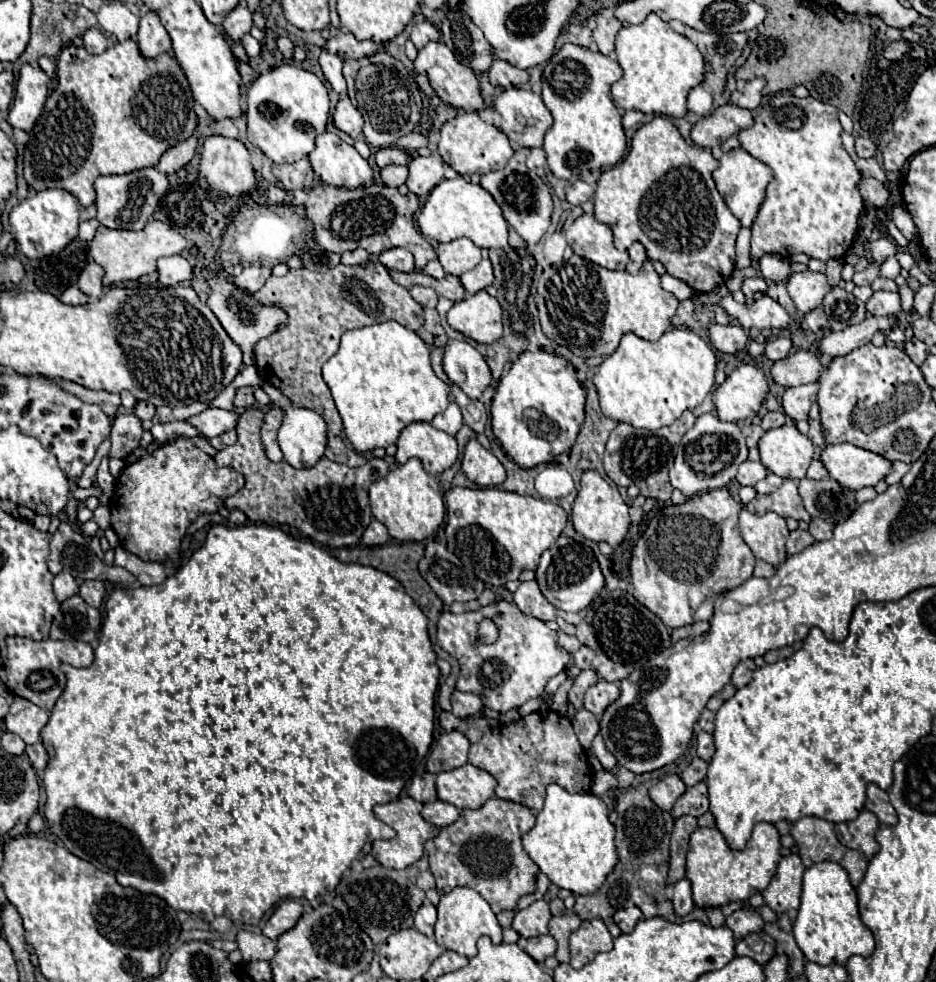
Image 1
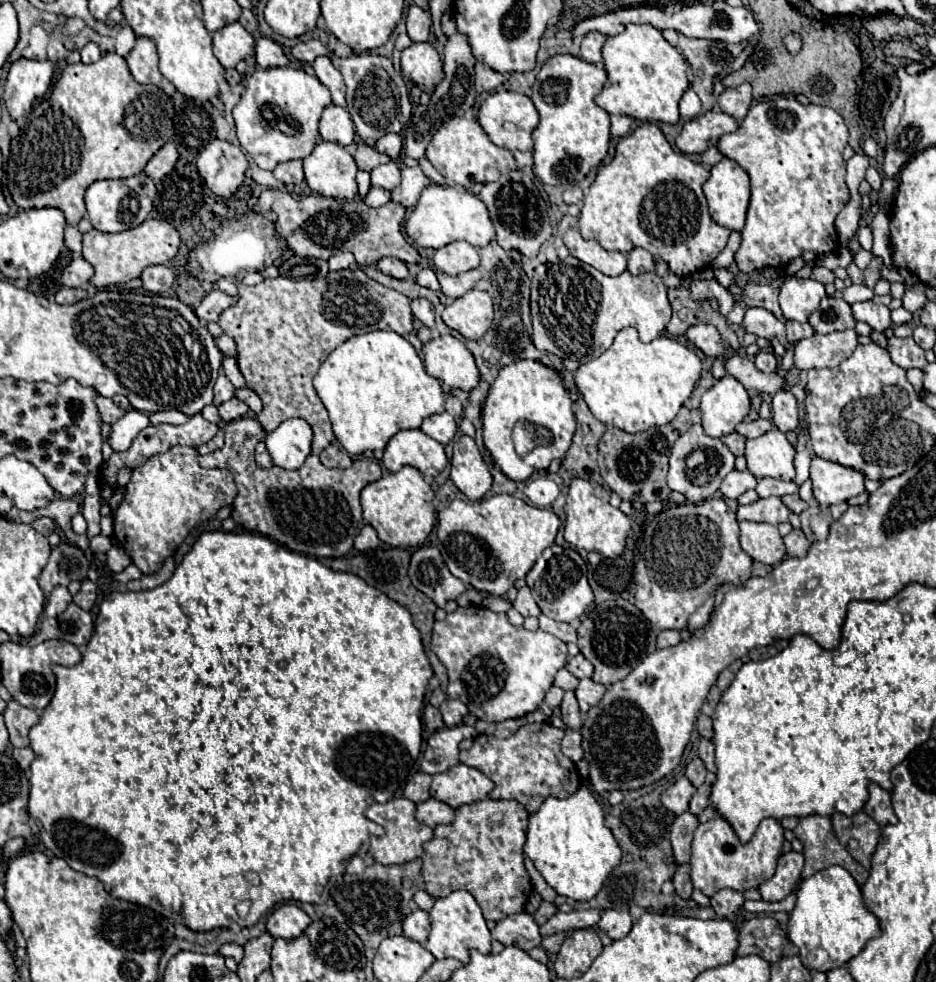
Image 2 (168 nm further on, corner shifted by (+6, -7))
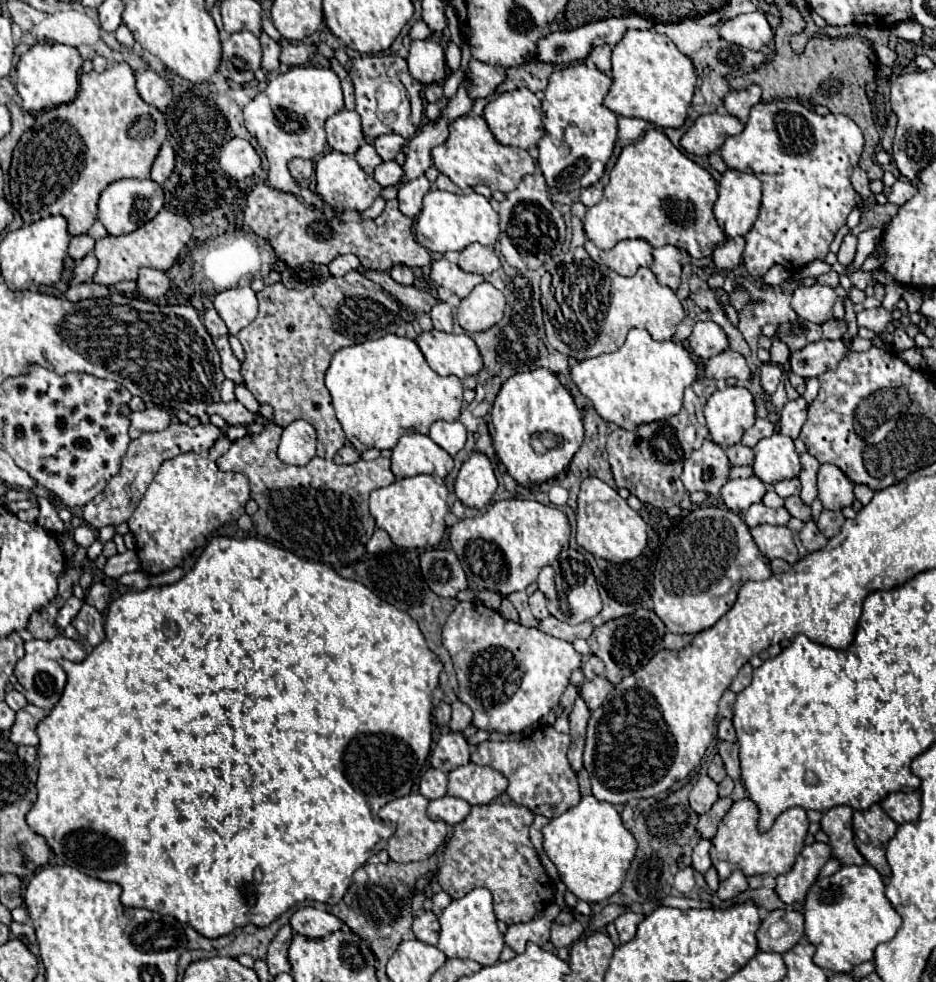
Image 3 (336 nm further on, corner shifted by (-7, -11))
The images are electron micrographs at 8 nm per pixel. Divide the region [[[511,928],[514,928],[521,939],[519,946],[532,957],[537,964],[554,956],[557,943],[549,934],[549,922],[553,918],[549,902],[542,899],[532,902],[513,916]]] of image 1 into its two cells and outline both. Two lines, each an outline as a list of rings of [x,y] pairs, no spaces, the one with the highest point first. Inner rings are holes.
[[[539,899],[513,917],[511,928],[520,934],[521,939],[526,939],[548,934],[549,922],[553,914],[551,914],[549,902]]]
[[[549,933],[542,936],[520,939],[519,946],[537,964],[541,965],[543,965],[544,960],[554,956],[557,949],[556,940]]]

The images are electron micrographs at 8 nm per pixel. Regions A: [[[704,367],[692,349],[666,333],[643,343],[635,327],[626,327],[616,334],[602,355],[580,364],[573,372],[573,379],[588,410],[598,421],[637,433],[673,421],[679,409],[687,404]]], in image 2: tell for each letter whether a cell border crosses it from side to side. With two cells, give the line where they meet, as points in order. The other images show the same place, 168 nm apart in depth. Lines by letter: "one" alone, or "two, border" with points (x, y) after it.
A: one

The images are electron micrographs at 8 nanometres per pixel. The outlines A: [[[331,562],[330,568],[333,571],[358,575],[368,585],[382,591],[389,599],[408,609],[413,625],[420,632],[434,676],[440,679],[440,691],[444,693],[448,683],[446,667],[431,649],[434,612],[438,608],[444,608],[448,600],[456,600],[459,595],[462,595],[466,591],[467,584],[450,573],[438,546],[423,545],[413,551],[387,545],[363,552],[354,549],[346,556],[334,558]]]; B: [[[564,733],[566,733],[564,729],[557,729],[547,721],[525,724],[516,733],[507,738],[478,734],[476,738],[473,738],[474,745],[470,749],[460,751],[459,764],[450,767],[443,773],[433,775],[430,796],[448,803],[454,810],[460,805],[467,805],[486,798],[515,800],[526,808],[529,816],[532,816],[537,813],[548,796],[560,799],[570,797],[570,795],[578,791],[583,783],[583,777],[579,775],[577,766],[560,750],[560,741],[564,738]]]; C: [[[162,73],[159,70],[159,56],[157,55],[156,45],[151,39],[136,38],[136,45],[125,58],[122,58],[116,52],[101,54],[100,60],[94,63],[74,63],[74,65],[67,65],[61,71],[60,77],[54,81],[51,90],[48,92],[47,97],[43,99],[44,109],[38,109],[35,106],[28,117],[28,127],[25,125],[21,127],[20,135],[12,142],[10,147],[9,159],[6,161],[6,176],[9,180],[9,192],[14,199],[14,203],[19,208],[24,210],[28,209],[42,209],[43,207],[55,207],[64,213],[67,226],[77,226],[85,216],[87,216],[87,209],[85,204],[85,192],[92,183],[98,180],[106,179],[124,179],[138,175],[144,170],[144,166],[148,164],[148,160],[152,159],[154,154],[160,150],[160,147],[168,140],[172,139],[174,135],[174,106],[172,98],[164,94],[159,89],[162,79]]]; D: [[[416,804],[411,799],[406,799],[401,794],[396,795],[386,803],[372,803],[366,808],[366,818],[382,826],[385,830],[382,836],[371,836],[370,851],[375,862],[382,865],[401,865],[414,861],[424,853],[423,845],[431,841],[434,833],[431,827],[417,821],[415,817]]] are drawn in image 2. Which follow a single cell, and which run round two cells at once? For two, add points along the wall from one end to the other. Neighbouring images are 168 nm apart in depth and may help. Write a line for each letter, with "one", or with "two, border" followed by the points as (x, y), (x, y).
A: two, border (411, 551), (407, 569), (408, 578), (417, 589), (421, 590), (439, 607)
B: two, border (460, 762), (474, 766), (493, 783), (489, 797)
C: two, border (125, 58), (129, 73), (133, 78), (141, 84), (152, 84), (158, 87)
D: one

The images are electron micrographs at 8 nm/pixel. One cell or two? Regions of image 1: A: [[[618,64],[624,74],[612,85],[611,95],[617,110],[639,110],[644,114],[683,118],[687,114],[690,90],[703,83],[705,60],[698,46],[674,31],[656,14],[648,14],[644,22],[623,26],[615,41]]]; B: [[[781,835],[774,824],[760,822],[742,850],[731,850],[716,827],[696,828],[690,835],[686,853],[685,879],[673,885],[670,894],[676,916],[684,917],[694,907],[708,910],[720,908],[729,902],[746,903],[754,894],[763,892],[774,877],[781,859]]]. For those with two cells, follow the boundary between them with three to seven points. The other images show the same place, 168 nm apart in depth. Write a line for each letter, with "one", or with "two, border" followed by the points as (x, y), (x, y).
A: one
B: two, border (684, 879), (690, 885), (694, 906)

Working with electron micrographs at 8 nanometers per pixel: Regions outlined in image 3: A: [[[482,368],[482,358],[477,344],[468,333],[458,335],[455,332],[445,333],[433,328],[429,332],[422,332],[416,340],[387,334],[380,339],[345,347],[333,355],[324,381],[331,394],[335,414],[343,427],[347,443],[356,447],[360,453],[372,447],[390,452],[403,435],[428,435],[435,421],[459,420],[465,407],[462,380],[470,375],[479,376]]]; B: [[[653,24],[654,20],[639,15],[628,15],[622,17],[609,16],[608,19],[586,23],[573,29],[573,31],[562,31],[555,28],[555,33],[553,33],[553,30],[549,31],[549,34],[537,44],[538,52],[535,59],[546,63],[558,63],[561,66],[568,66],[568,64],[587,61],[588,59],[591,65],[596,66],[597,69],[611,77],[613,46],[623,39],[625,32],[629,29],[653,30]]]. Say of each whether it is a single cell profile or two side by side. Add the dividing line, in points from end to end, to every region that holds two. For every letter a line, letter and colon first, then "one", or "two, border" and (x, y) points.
A: two, border (416, 340), (424, 359), (435, 371), (441, 375), (454, 374), (461, 380)
B: two, border (612, 47), (608, 44), (600, 44), (587, 55), (588, 58)

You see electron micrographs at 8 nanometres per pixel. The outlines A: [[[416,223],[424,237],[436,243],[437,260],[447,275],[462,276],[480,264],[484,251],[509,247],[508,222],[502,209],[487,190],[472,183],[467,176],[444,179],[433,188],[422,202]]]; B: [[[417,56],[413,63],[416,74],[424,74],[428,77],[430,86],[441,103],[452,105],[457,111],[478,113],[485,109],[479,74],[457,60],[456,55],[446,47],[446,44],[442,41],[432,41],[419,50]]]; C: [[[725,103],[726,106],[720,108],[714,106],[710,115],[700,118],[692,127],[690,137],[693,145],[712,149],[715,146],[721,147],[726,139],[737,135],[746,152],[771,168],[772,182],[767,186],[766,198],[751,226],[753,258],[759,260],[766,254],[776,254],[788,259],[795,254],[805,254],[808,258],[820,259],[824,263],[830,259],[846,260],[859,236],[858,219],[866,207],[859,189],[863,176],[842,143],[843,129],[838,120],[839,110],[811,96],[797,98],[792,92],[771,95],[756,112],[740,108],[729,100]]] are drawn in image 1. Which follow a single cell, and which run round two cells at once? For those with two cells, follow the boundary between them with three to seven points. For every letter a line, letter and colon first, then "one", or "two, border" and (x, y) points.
A: two, border (436, 244), (464, 236), (484, 250)
B: one
C: two, border (755, 112), (753, 123), (736, 134)

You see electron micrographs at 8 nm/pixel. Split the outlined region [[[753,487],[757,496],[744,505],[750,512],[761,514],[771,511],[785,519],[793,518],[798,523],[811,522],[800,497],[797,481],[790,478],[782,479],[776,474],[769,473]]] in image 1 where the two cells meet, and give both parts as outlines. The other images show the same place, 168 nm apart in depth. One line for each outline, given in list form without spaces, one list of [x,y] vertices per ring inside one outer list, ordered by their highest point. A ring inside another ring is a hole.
[[[769,473],[766,475],[766,478],[760,480],[760,482],[753,485],[753,487],[757,495],[767,495],[777,490],[782,483],[784,483],[784,479],[780,478],[780,476],[776,476],[776,474]]]
[[[790,478],[784,479],[784,483],[771,494],[757,495],[744,507],[755,514],[771,511],[785,519],[793,518],[798,523],[811,522],[811,517],[806,512],[800,497],[797,481]]]

